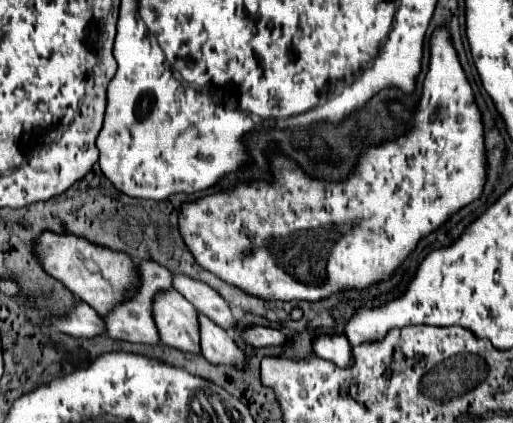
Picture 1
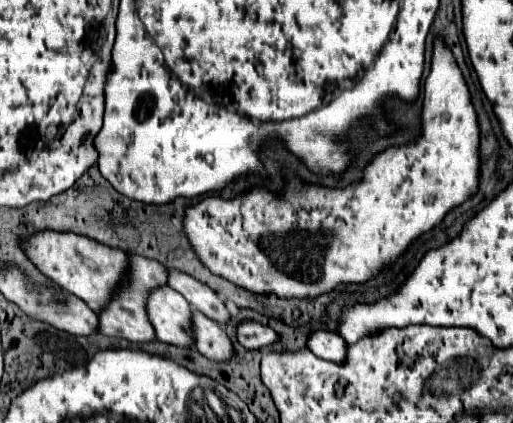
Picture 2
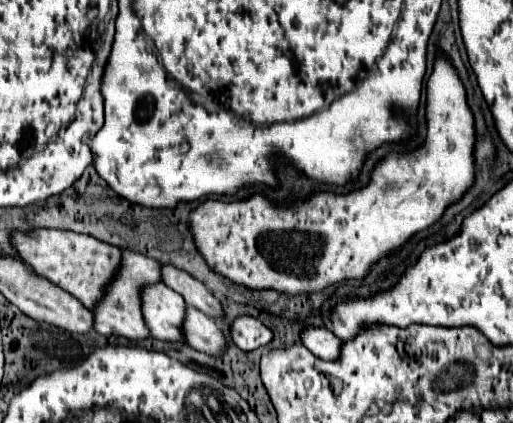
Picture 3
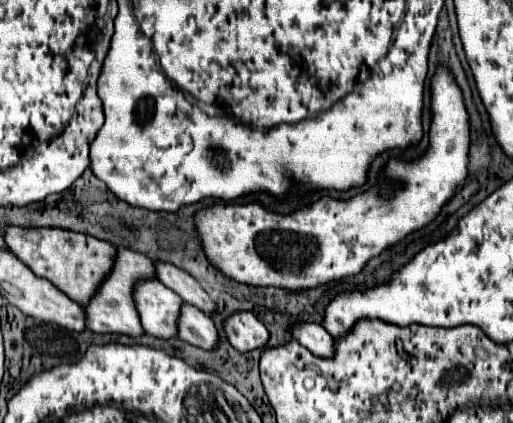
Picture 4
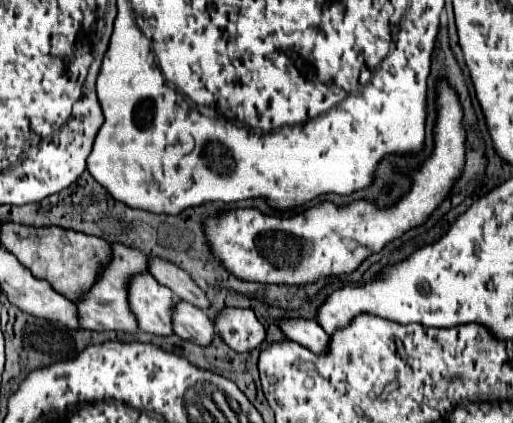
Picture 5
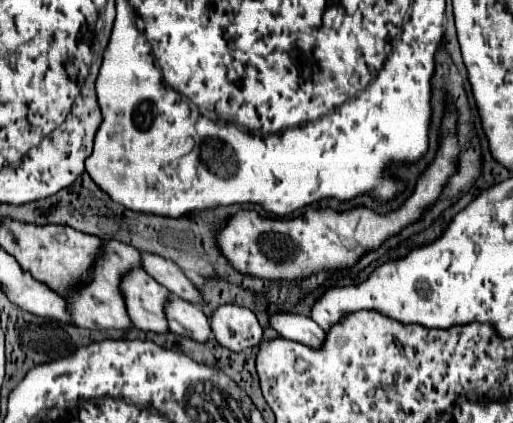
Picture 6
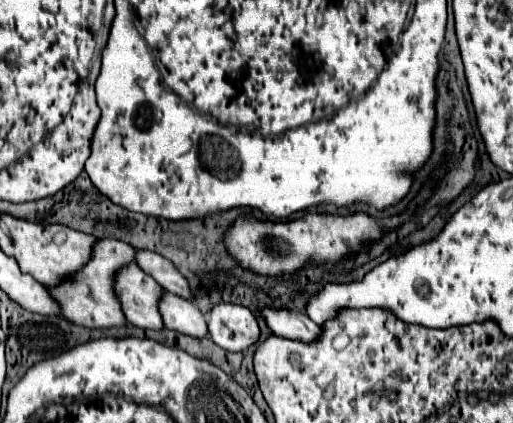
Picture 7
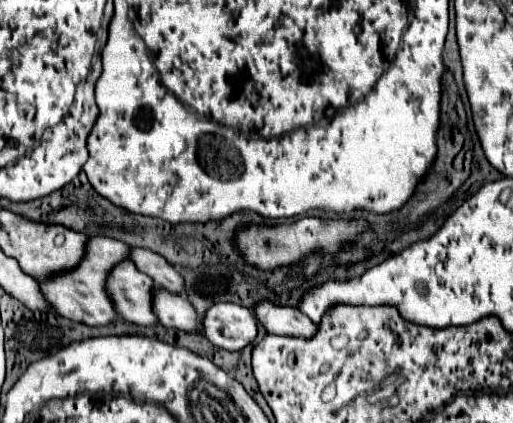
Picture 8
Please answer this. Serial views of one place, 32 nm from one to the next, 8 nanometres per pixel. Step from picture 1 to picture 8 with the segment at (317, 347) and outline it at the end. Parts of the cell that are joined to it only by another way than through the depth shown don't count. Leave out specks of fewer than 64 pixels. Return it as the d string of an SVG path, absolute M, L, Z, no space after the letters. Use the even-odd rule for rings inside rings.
M262 300L254 306L254 318L266 328L270 334L280 336L312 336L316 330L316 324L306 318L300 310L292 306L278 306L270 300Z

